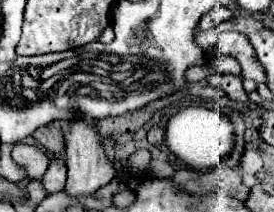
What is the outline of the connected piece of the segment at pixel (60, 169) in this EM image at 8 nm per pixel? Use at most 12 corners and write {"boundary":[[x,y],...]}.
{"boundary":[[52,159],[40,181],[46,195],[62,191],[66,165]]}

